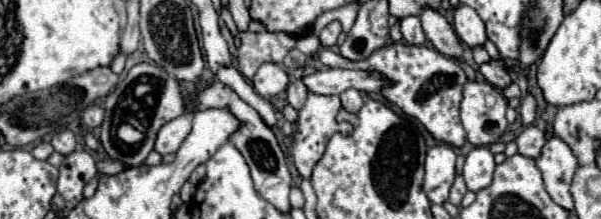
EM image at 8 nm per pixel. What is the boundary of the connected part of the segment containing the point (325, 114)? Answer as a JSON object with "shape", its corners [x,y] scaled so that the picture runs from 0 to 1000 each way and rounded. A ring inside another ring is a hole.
{"shape":[[[514,425],[507,489],[498,507],[498,543],[494,543],[494,598],[488,616],[488,744],[494,763],[494,781],[504,808],[517,808],[521,763],[527,753],[527,735],[537,717],[541,699],[541,662],[547,644],[547,626],[554,607],[566,603],[571,616],[582,616],[587,575],[579,557],[561,562],[561,507],[567,498],[567,461],[561,434],[527,434],[527,425]]]}

